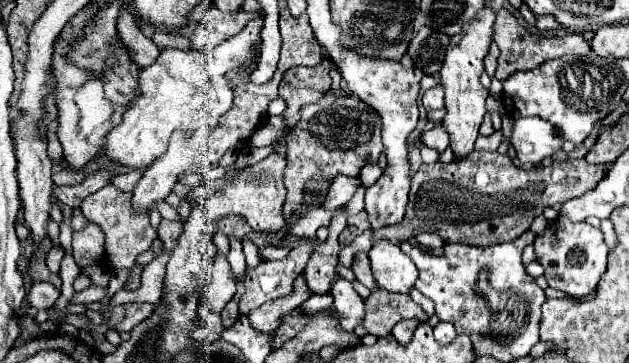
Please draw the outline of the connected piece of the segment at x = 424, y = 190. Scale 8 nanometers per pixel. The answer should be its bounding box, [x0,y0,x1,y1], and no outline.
[373,151,607,247]

